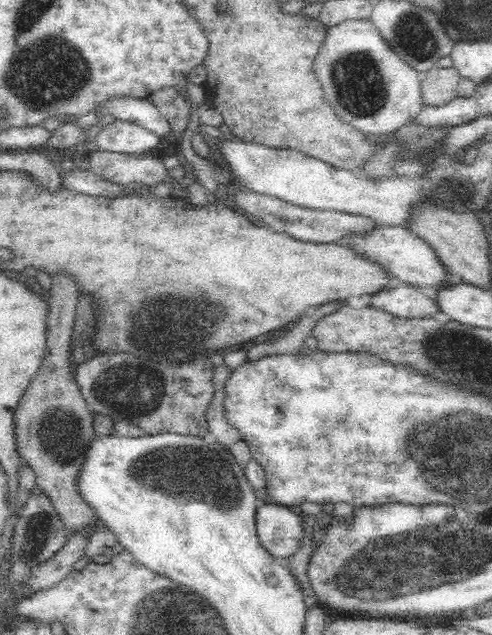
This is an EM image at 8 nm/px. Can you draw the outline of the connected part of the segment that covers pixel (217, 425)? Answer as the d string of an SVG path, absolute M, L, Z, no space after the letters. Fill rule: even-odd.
M209 350L209 356L211 356L211 360L215 362L217 374L215 374L215 396L208 406L206 414L208 427L215 437L217 437L217 442L221 445L231 446L243 438L241 431L235 428L235 425L226 419L224 400L227 384L225 384L225 382L232 377L231 374L233 374L233 370L225 364L221 352Z

